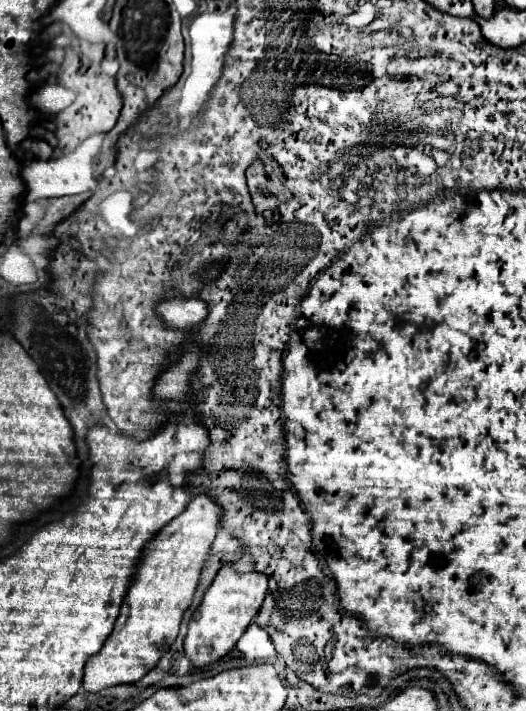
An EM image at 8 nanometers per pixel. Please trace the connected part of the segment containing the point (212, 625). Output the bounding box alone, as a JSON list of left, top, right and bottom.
[184,562,268,668]

